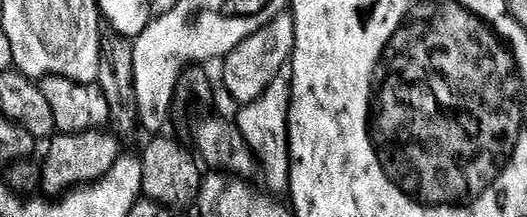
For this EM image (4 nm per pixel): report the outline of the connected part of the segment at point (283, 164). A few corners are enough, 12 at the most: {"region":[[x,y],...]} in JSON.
{"region":[[292,68],[234,122],[271,190],[289,190]]}

